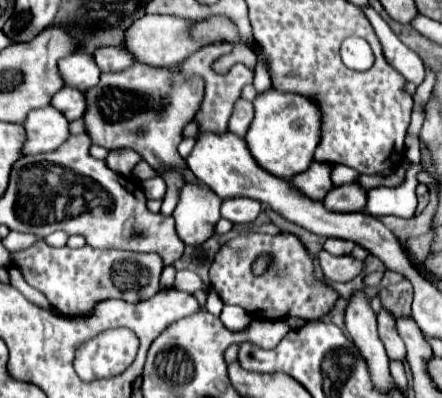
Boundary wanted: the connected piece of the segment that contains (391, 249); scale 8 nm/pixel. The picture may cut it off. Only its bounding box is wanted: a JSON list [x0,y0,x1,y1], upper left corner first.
[186,134,426,300]

